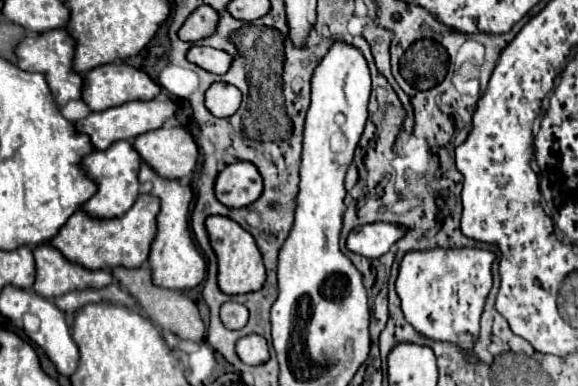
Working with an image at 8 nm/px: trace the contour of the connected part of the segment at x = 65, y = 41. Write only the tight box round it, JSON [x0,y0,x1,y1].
[16,28,84,108]

